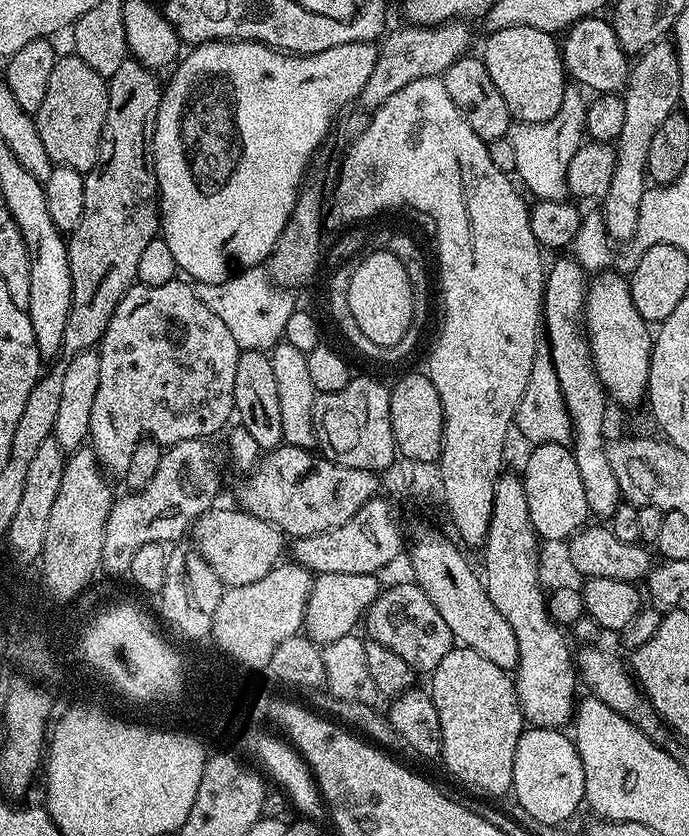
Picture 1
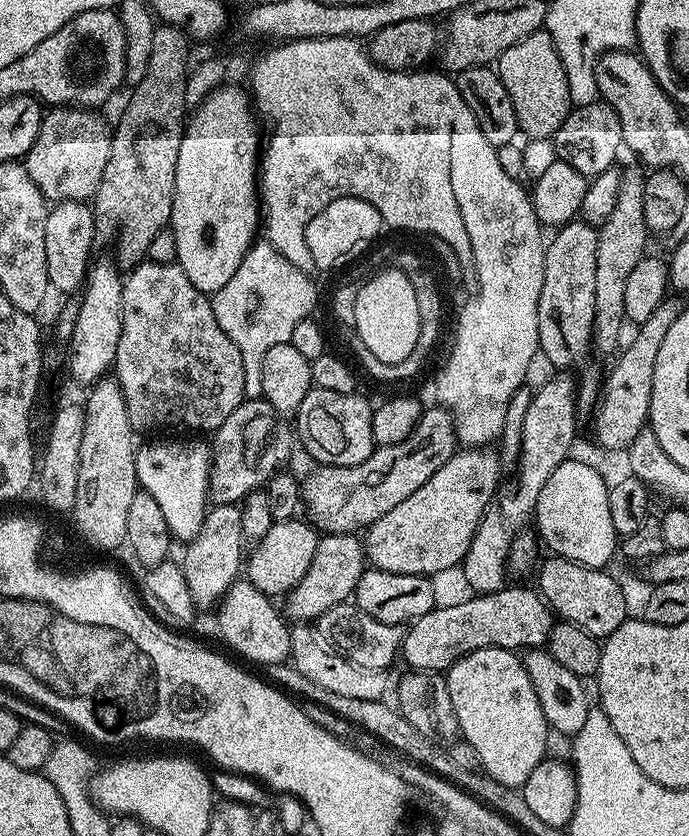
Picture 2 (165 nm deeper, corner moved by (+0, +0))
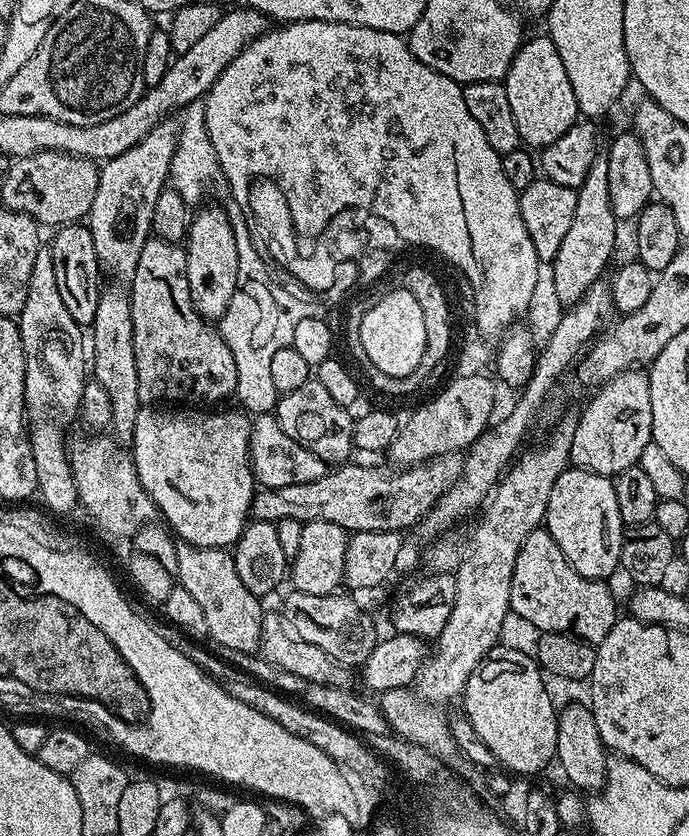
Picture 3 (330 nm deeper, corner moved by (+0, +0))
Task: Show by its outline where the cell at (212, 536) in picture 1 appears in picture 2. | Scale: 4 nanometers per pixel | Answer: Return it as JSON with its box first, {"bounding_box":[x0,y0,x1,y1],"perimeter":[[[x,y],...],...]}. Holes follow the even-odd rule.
{"bounding_box":[246,518,319,598],"perimeter":[[[293,518],[273,522],[264,537],[255,541],[253,548],[256,549],[247,553],[246,578],[262,594],[270,598],[280,595],[283,597],[294,586],[298,586],[298,582],[302,582],[302,574],[310,570],[310,562],[314,562],[314,550],[319,541],[317,529],[307,519]]]}

